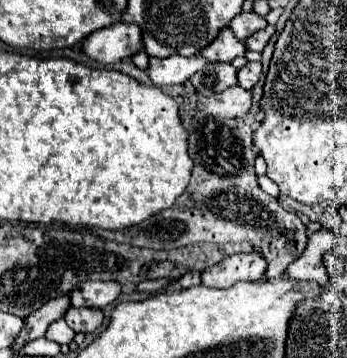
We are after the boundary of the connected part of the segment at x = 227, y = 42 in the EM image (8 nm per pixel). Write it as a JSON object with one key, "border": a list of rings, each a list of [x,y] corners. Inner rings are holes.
{"border":[[[229,28],[221,30],[221,34],[201,52],[207,62],[231,62],[237,56],[245,56],[245,44],[239,42]]]}

